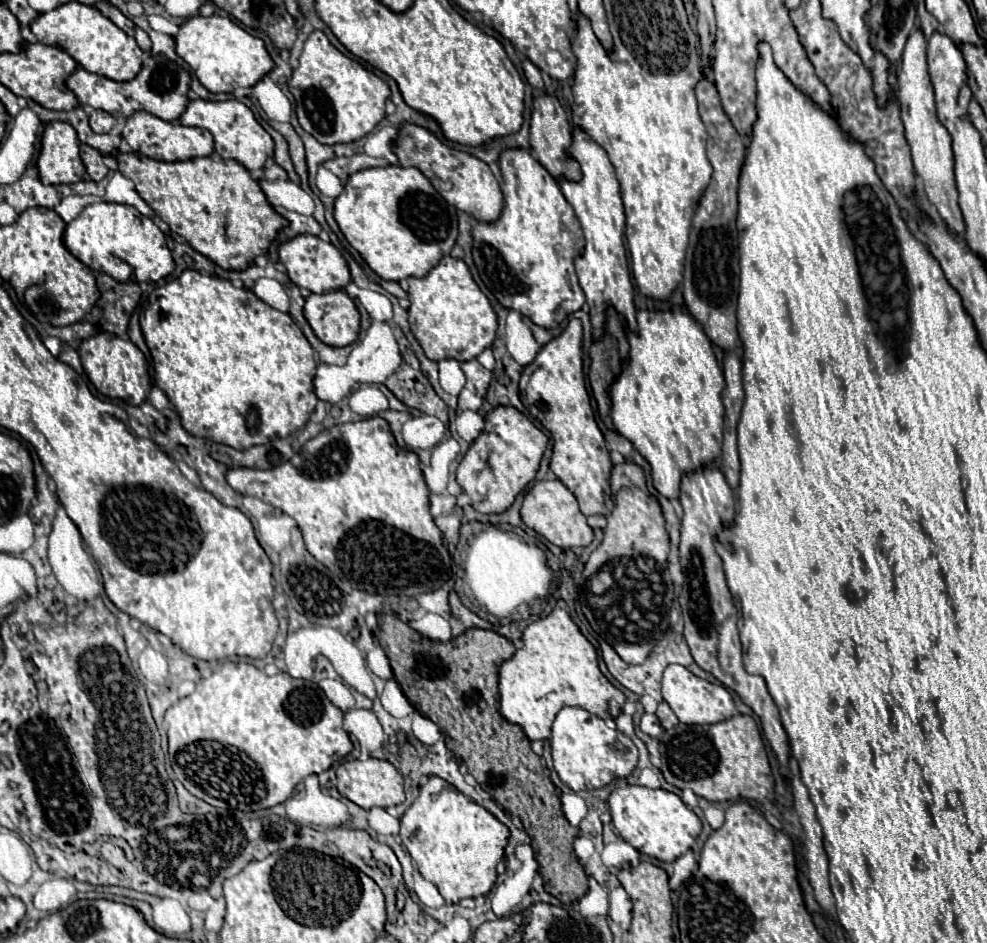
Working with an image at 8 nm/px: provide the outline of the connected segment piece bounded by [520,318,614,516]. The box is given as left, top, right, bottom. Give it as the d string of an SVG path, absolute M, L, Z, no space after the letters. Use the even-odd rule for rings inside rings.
M572 318L566 330L544 344L532 364L522 370L520 400L534 414L542 426L552 434L554 448L550 458L550 470L556 478L576 496L580 512L584 516L610 516L614 502L610 490L612 462L604 436L594 420L590 396L586 390L582 370L582 324Z

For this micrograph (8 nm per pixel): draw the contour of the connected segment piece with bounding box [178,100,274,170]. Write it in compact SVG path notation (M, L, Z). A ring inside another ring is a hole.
M190 100L184 114L178 118L184 126L206 128L214 136L214 152L224 160L236 160L248 170L264 168L264 162L274 154L274 142L270 134L258 124L252 110L238 100L210 102L210 100Z

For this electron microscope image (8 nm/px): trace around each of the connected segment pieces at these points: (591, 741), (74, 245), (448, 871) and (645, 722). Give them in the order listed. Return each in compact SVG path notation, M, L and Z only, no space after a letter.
M566 706L556 714L550 744L554 770L574 792L594 790L610 784L614 778L626 778L638 762L638 750L628 736L608 728L604 720L576 706Z
M98 202L86 206L78 218L66 224L64 244L90 270L106 272L114 280L156 282L174 270L174 260L162 230L128 204Z
M430 776L414 804L400 820L400 836L424 880L432 882L446 902L486 896L496 882L496 864L504 858L508 828L486 808L454 790L438 776Z
M644 714L640 728L642 728L644 734L648 734L648 736L652 736L652 738L658 738L658 736L662 734L662 728L660 728L658 718L656 718L654 714Z

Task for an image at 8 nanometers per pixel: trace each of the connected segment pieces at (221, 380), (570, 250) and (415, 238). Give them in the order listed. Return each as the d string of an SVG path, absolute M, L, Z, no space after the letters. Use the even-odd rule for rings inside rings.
M184 270L180 278L158 290L140 326L154 364L154 382L168 396L180 414L182 426L192 436L246 450L274 438L286 438L302 428L316 408L318 398L312 386L316 364L312 346L292 322L290 314L268 306L248 288L236 288L230 280L218 276Z
M526 150L502 152L500 172L504 180L504 210L502 216L492 224L474 224L474 264L482 280L504 308L514 308L516 312L522 312L526 318L530 318L536 326L552 330L564 318L568 318L568 314L578 312L586 302L574 272L574 256L578 256L578 248L582 248L582 228L578 228L574 208L566 202L558 182Z
M384 166L384 168L366 168L352 174L336 198L334 218L346 236L348 244L360 252L364 262L382 278L382 280L402 280L410 276L426 276L434 264L446 254L450 254L458 236L458 216L456 208L450 206L430 184L430 180L418 168L404 166Z

